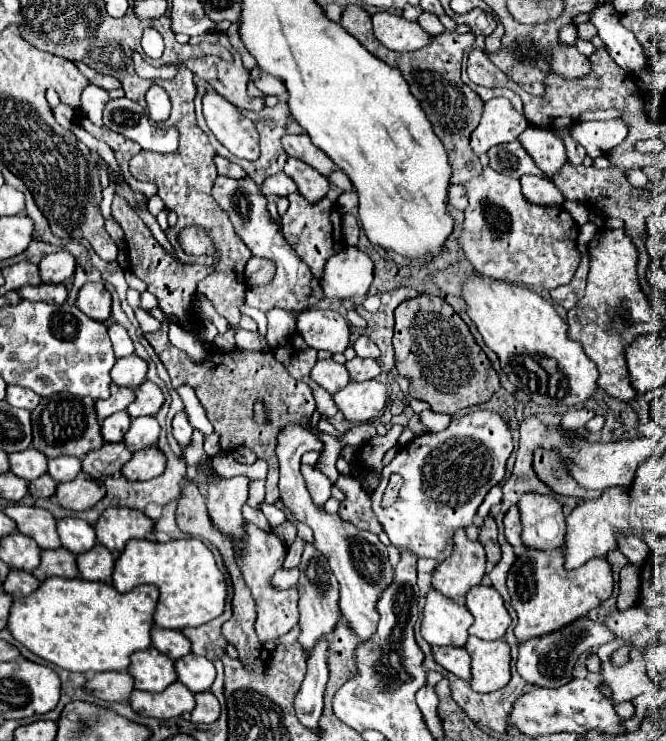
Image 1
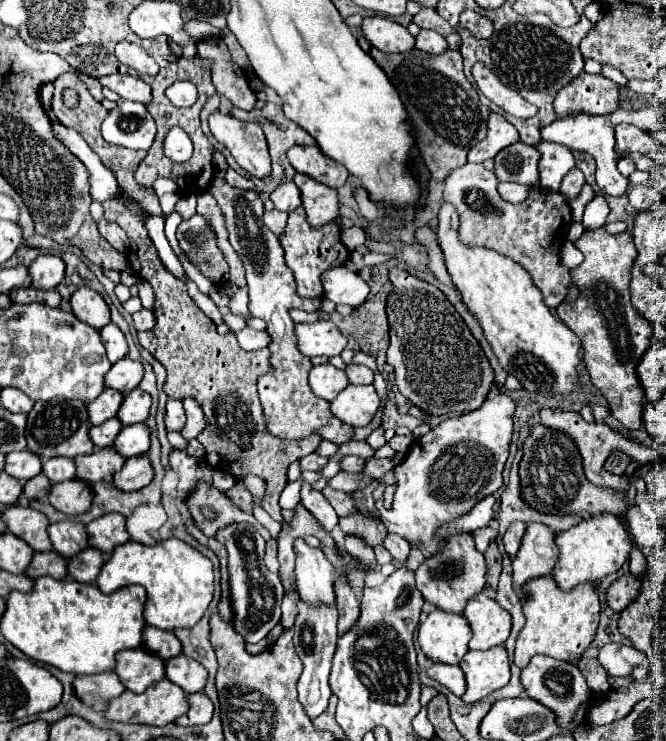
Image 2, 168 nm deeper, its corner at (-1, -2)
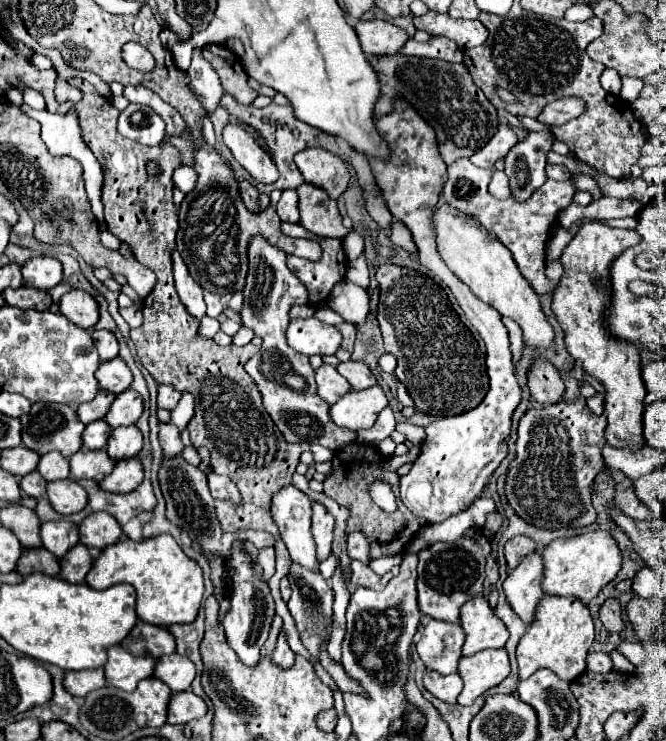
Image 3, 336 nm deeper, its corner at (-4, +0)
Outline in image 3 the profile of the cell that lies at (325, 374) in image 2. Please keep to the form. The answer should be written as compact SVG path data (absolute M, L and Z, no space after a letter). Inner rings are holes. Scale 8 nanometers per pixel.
M321 365L315 371L315 381L317 381L317 391L319 395L333 405L337 399L341 399L349 391L349 383L337 373L335 367L331 365Z

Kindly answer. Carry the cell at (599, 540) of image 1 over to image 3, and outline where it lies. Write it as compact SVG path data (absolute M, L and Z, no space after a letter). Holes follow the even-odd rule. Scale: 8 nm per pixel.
M591 531L567 539L557 539L541 551L543 581L541 589L547 595L577 597L585 605L599 595L599 591L615 579L621 569L621 551L607 531Z

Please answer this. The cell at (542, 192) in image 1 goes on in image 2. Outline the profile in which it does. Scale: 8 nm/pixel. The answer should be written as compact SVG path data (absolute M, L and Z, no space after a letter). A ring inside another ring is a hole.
M500 183L498 185L498 193L510 201L510 203L522 203L524 199L528 199L530 195L530 189L528 185L520 185L520 183Z

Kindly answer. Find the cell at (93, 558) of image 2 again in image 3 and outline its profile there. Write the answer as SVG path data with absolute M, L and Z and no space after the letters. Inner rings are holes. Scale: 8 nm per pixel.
M77 543L65 553L65 557L59 559L59 565L59 579L69 583L85 583L85 575L93 565L93 557L89 555L89 549L85 545Z

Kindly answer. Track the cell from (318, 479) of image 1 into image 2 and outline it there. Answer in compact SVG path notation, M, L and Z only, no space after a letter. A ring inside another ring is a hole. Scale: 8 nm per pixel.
M304 481L300 495L302 495L302 505L304 505L314 517L318 517L318 521L326 527L326 531L332 531L332 529L338 525L338 515L336 515L336 511L332 509L332 505L328 503L328 499L326 499L320 491L316 491L316 489L310 487L310 483Z

